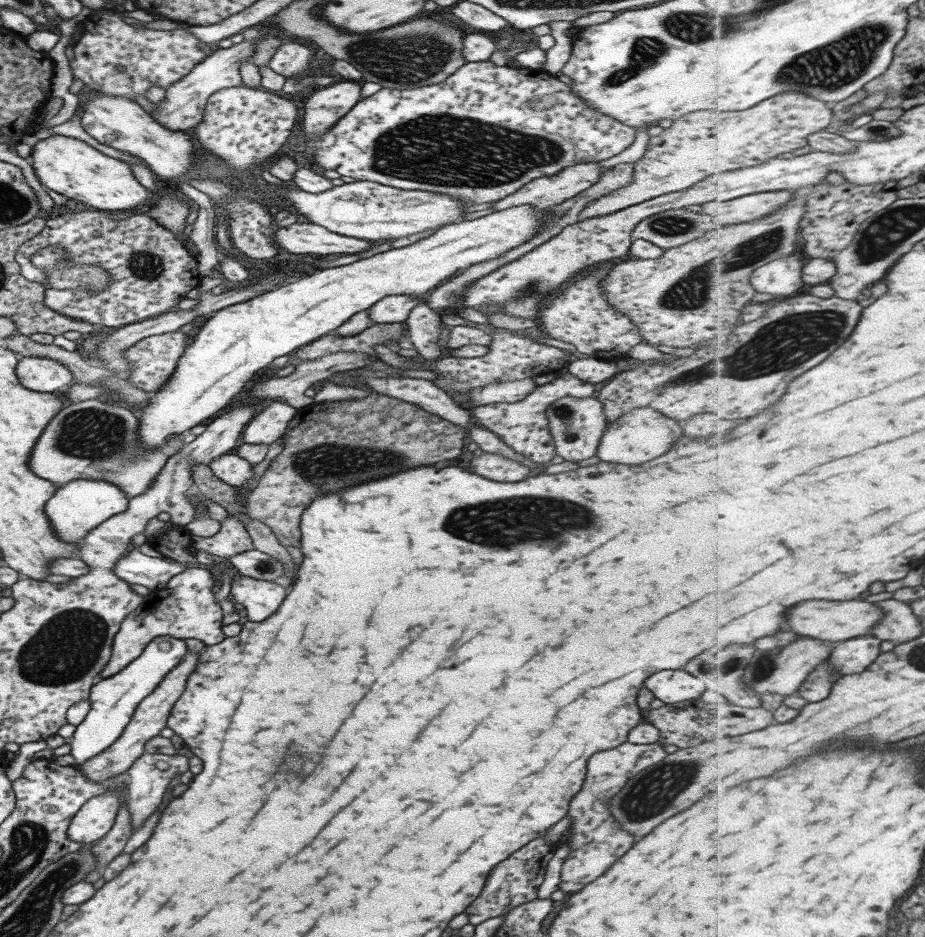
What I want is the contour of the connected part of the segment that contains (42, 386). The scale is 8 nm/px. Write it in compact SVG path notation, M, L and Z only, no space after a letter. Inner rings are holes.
M23 357L17 361L16 377L23 388L33 392L53 392L69 386L72 374L62 364L41 357Z

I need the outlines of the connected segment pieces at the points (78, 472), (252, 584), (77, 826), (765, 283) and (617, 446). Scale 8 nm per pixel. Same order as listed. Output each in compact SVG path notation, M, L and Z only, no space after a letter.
M82 400L75 404L64 404L55 416L47 422L41 434L37 437L33 450L27 460L27 468L43 478L54 483L66 483L75 479L101 479L118 486L125 496L130 499L143 491L151 484L153 477L160 472L168 456L160 448L142 448L139 450L138 434L136 434L138 417L134 410L120 403L100 400Z
M239 573L230 580L229 594L233 597L232 602L243 606L244 616L250 622L259 622L271 616L287 592L287 589L274 582L243 577Z
M106 790L86 800L70 820L65 832L67 839L81 844L97 842L111 828L121 803L121 793L117 790Z
M799 253L773 260L752 272L752 284L757 292L775 296L774 301L791 297L804 284L806 261L807 257Z
M640 406L632 408L613 422L607 423L596 448L596 456L601 462L615 464L643 464L661 454L665 454L671 444L681 438L681 423L663 416L660 412Z

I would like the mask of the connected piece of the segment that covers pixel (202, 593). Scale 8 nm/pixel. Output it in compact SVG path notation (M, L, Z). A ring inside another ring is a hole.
M190 568L171 577L163 589L150 592L143 598L141 606L129 612L121 621L119 631L112 640L110 657L96 679L117 674L141 654L146 644L161 635L176 639L196 638L204 646L219 644L226 636L222 633L221 608L215 601L211 588L213 580L207 570Z

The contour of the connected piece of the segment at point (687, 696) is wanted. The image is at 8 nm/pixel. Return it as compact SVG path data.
M661 670L645 680L645 686L653 697L662 704L695 700L709 697L707 683L701 678L689 676L681 670Z

